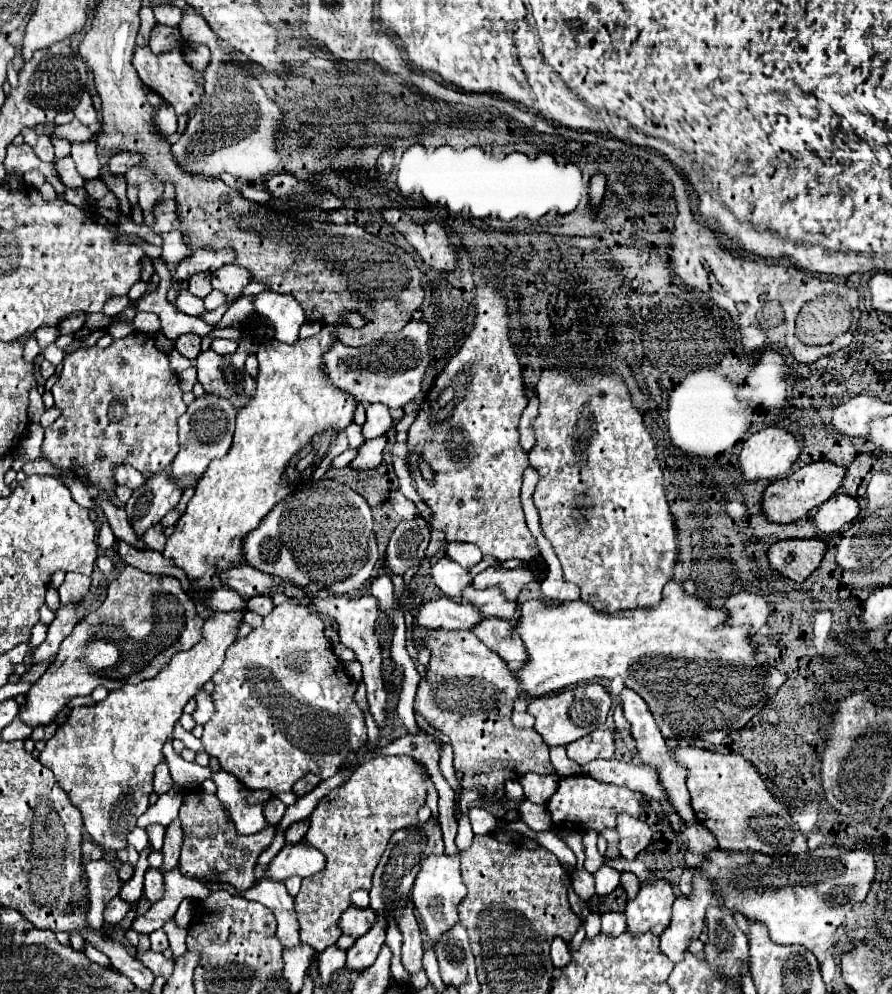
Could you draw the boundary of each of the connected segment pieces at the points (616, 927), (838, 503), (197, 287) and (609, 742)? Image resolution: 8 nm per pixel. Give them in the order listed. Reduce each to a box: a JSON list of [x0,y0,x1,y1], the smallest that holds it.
[[602,914,626,936],[812,494,860,534],[188,272,212,298],[566,728,614,766]]

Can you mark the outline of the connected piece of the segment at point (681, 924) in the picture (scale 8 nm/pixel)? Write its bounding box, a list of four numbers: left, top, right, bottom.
[660,876,712,962]

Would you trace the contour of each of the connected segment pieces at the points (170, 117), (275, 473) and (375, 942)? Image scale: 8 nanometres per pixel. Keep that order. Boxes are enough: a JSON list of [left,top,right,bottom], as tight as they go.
[[152,106,178,138],[162,326,358,602],[346,918,386,972]]

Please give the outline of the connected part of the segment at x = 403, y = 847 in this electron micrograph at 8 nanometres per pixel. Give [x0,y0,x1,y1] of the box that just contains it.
[370,822,444,924]

